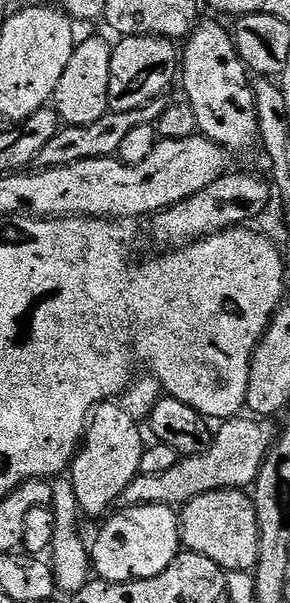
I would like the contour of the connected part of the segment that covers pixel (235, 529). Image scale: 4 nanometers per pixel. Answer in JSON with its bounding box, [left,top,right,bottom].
[177,490,261,573]

